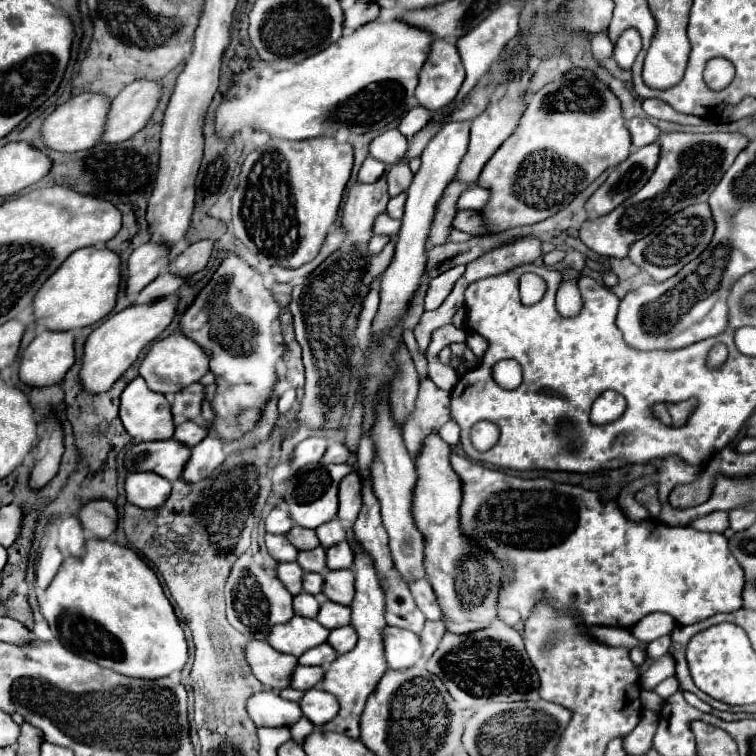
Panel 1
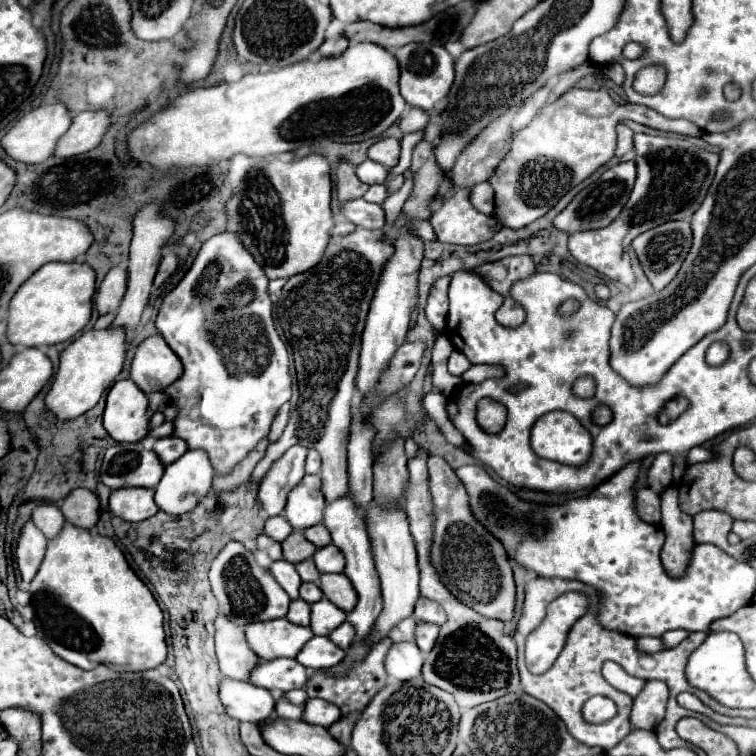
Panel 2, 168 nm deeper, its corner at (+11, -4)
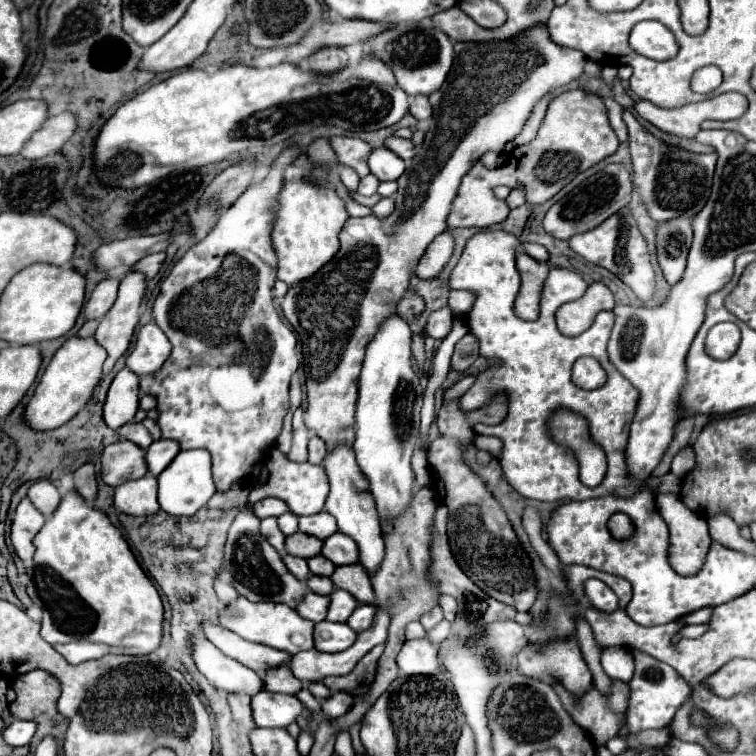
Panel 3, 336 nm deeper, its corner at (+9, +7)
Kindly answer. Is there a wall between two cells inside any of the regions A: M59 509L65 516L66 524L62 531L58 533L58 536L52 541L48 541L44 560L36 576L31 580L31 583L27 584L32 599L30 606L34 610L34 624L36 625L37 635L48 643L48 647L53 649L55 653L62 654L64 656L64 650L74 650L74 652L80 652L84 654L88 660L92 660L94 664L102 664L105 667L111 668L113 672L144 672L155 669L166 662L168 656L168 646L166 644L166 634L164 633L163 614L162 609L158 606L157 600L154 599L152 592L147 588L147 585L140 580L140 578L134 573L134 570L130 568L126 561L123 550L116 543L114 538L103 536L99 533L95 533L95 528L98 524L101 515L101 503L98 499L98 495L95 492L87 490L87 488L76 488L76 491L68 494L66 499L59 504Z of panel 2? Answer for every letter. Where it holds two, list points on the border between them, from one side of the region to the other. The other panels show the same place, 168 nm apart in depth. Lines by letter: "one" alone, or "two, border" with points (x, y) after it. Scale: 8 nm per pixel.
A: two, border (66, 523), (80, 527), (93, 532)

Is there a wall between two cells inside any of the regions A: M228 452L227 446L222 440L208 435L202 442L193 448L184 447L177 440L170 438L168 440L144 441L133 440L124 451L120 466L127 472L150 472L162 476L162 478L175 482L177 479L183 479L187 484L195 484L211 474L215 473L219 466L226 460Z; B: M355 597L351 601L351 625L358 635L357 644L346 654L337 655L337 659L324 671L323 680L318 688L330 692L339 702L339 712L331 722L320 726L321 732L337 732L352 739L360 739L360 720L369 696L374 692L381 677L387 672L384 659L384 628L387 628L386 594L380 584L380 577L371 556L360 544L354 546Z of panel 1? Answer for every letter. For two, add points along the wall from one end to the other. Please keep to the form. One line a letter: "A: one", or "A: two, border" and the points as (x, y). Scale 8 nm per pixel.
A: two, border (190, 449), (190, 456), (183, 464), (180, 478)
B: one

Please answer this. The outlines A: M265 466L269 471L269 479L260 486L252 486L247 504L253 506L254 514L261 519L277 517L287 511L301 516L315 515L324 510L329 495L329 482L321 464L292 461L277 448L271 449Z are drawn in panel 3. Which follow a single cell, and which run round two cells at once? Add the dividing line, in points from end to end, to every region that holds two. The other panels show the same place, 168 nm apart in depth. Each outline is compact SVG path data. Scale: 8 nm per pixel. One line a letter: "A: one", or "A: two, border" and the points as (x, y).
A: two, border (252, 505), (261, 498), (271, 496), (280, 499), (289, 510)

